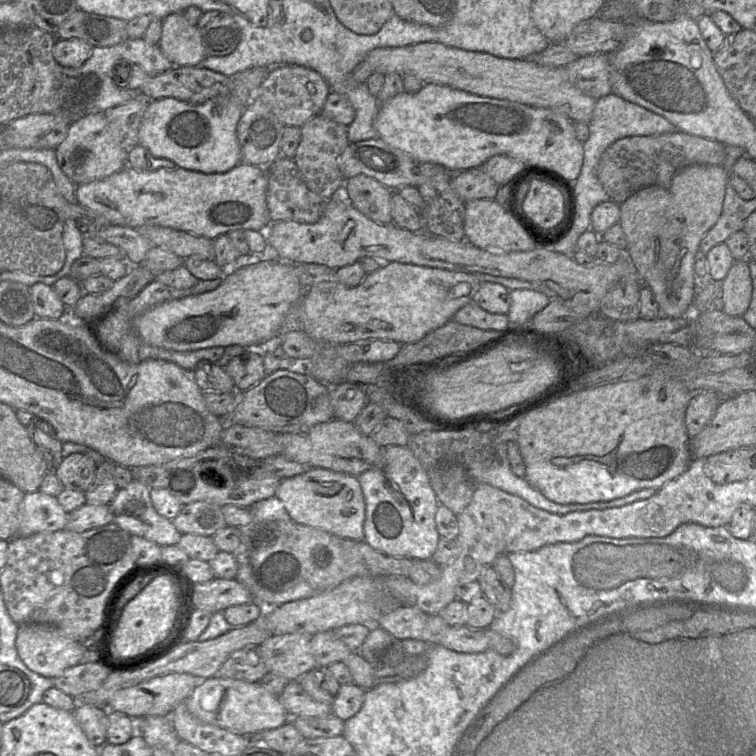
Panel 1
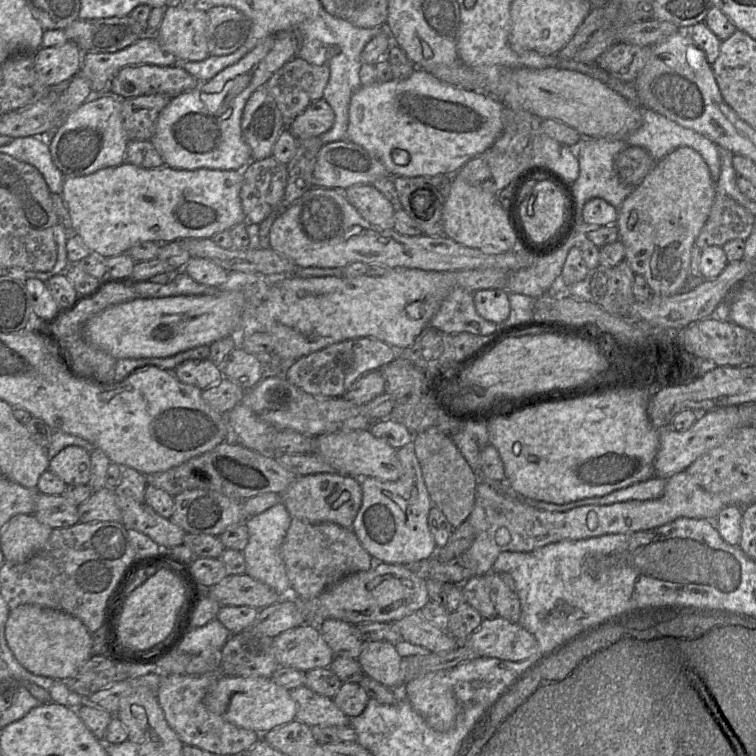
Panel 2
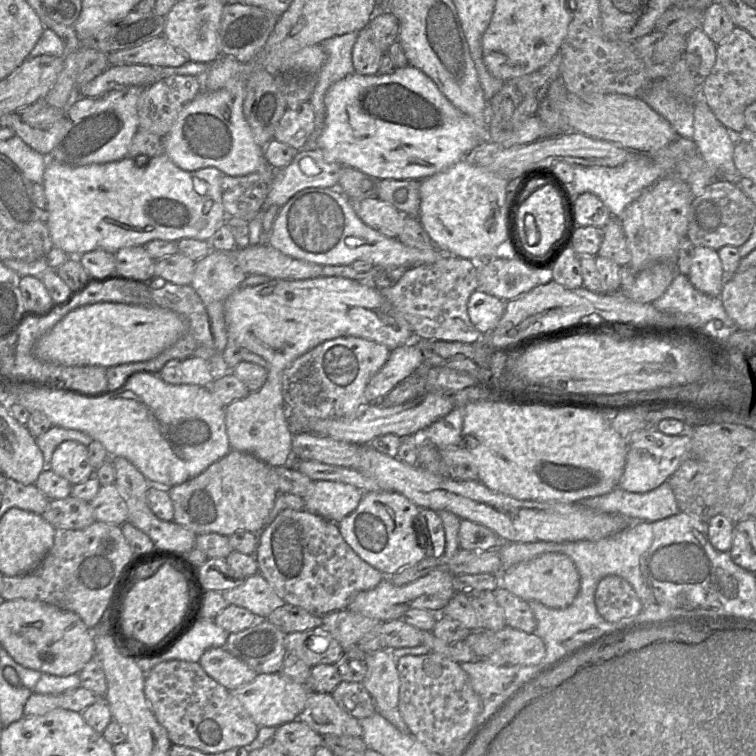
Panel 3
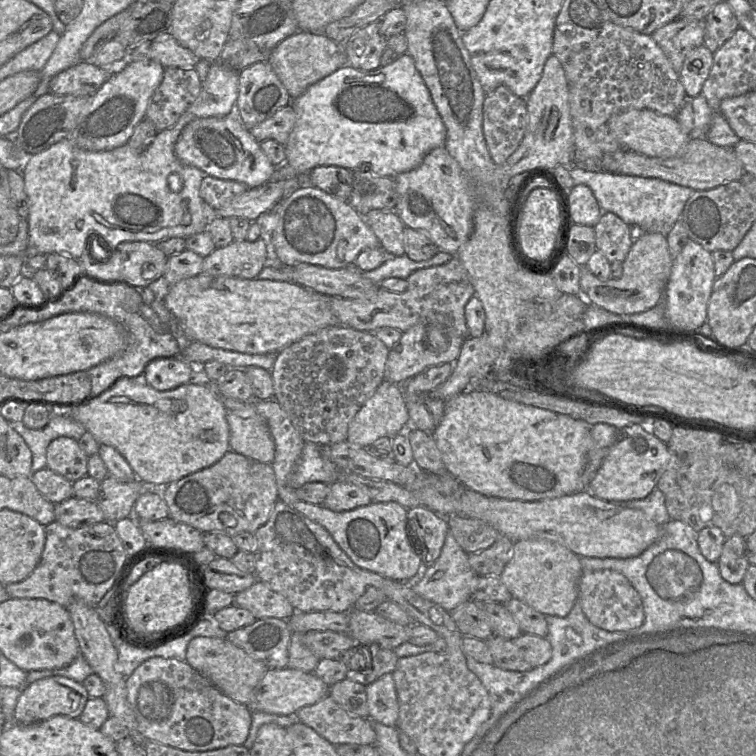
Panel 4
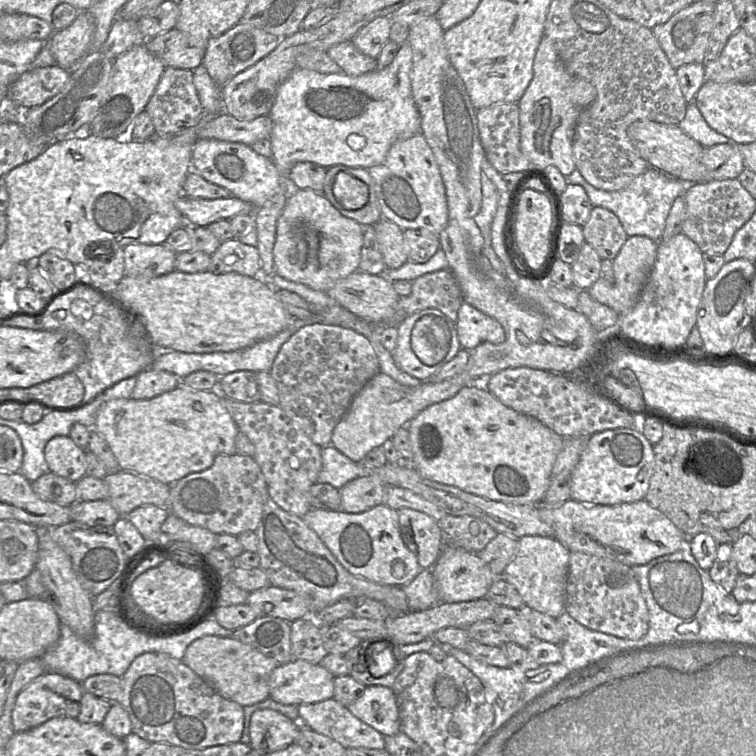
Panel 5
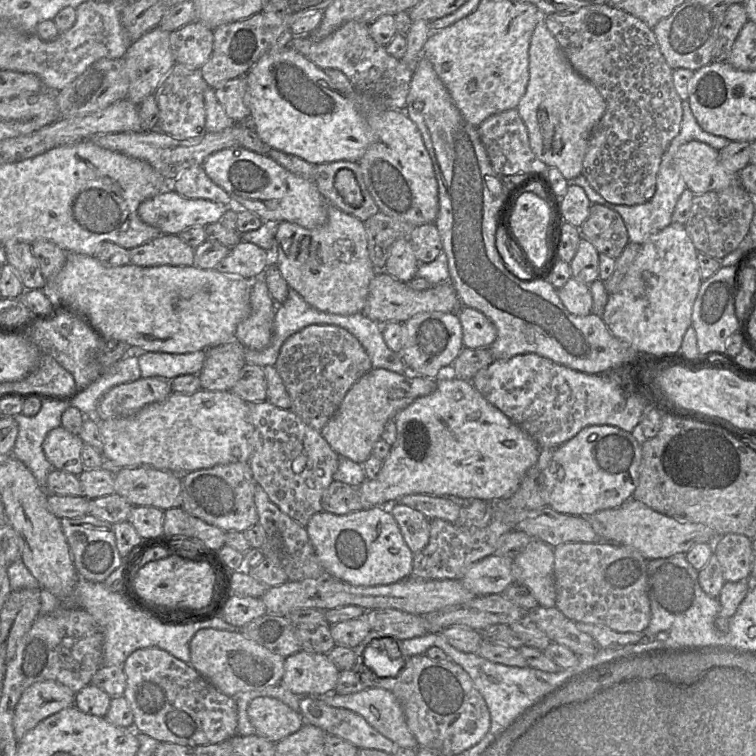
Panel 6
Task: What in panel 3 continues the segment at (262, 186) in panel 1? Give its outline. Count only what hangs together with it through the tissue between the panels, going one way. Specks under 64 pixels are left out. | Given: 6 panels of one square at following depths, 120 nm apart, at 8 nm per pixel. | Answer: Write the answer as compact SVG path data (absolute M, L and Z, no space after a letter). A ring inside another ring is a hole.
M165 152L151 158L145 166L129 157L85 166L66 166L48 160L42 185L47 200L47 227L52 244L69 255L82 255L95 249L116 253L123 247L144 245L155 239L209 240L218 227L226 222L221 188L224 175L214 167L183 170Z

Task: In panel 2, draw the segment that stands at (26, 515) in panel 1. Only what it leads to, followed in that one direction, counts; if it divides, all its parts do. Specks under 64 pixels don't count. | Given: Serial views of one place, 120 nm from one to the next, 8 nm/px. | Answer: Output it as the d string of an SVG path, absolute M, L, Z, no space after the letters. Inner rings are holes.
M37 493L34 516L52 529L70 527L79 522L78 506L63 495Z

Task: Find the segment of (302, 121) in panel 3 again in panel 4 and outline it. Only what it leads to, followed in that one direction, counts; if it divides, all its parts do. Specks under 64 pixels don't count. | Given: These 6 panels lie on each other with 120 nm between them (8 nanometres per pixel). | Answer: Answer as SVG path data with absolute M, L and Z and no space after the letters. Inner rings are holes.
M288 104L280 108L272 117L249 128L249 130L259 142L274 140L284 146L295 126L295 122L295 111L291 104Z

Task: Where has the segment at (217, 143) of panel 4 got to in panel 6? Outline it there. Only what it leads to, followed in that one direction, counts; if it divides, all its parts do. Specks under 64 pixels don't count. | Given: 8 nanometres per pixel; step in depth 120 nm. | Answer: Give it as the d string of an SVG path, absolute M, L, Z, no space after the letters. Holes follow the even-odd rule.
M229 147L208 156L202 164L208 177L223 188L233 200L233 207L247 209L267 223L288 221L313 229L328 219L329 203L315 182L291 173L267 154Z

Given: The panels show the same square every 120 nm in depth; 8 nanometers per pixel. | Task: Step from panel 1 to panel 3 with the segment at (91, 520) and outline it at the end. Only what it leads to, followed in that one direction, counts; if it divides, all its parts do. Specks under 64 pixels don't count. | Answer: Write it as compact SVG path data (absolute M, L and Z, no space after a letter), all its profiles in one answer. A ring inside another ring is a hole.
M115 483L101 485L97 495L89 503L95 521L121 526L128 519L127 504Z

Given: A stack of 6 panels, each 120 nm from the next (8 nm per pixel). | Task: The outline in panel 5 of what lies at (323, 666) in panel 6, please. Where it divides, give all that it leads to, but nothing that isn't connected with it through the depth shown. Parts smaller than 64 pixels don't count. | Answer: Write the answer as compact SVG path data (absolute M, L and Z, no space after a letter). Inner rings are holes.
M292 659L278 664L269 679L270 698L281 704L312 704L334 697L334 676L321 664L312 664L302 659Z

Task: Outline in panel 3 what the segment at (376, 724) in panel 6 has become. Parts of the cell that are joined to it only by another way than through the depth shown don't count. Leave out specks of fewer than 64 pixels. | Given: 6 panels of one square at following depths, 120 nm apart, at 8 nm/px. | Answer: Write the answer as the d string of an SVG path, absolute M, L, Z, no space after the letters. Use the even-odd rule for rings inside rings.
M389 649L366 654L367 672L362 684L372 697L376 711L398 707L400 679L397 658Z

